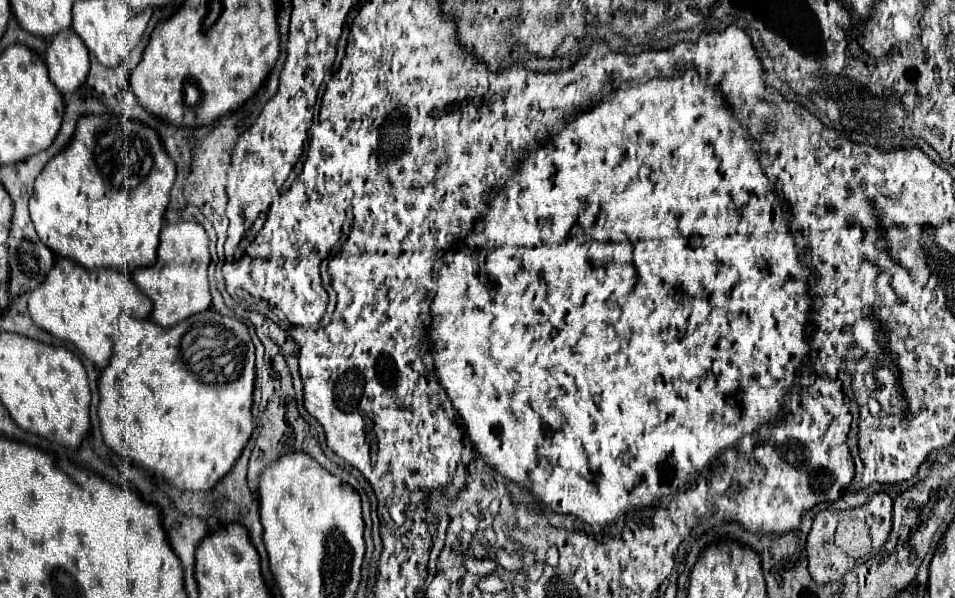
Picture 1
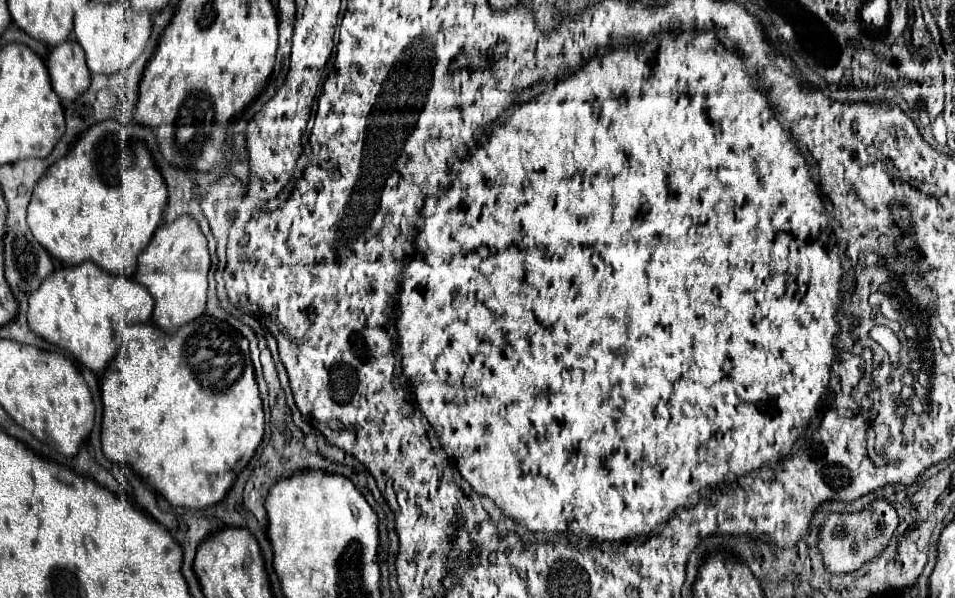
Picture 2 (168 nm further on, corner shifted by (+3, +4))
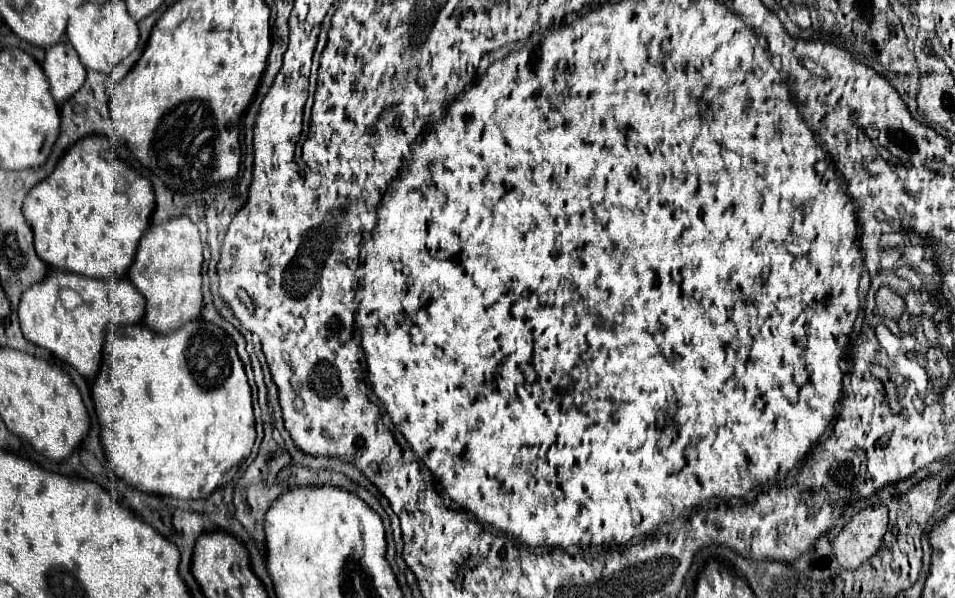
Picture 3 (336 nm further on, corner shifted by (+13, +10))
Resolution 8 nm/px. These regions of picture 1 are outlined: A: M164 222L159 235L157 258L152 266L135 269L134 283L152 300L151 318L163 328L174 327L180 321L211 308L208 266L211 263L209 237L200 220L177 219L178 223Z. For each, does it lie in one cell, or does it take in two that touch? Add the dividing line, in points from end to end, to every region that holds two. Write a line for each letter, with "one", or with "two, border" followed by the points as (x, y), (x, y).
A: one

